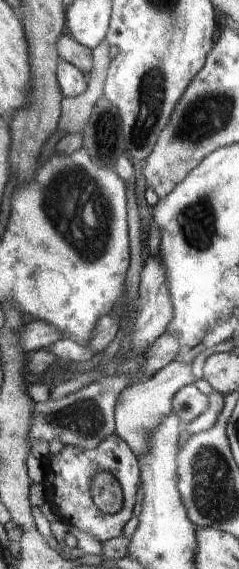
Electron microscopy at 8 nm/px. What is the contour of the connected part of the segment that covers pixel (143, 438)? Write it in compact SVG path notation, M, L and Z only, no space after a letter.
M175 360L166 364L163 368L160 368L152 377L149 377L139 384L132 384L127 386L119 398L117 398L117 404L115 404L115 424L116 434L124 441L128 442L129 448L132 448L137 456L145 454L149 444L149 434L151 430L169 414L169 410L172 410L173 396L188 384L194 384L197 378L192 373L192 363L179 362Z

